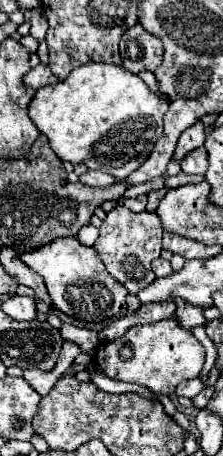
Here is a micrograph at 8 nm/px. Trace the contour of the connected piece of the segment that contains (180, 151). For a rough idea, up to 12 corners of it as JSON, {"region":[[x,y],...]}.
{"region":[[196,123],[180,135],[172,159],[176,163],[204,145],[204,125]]}

